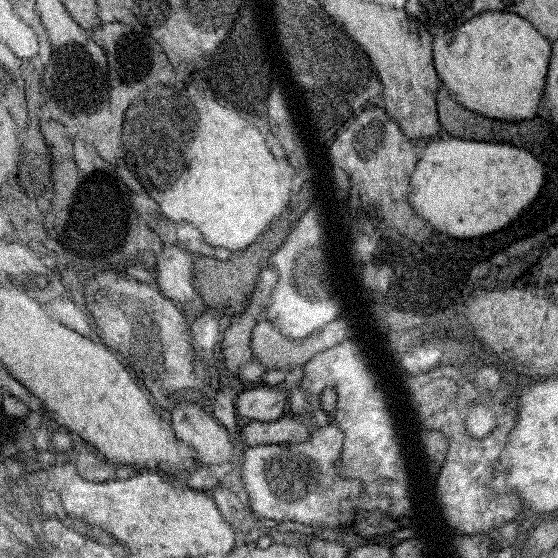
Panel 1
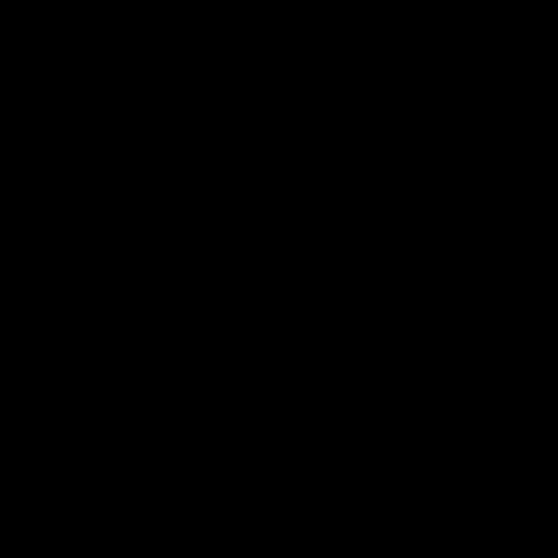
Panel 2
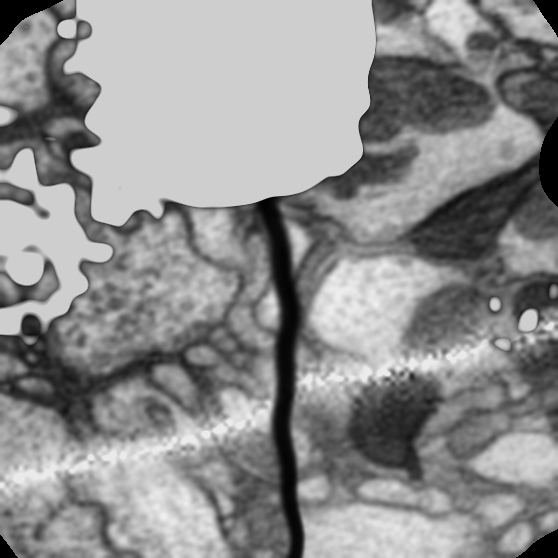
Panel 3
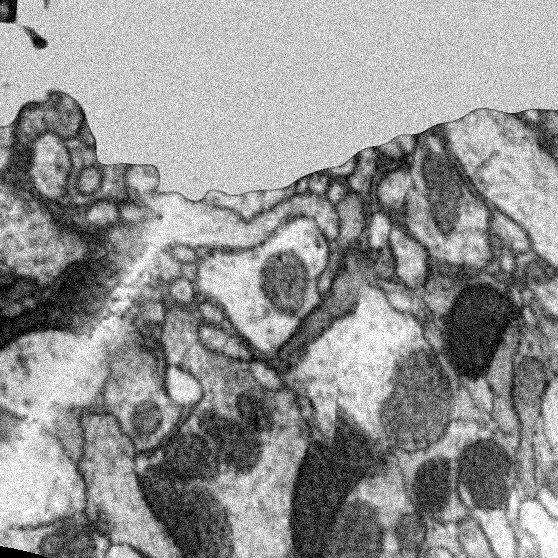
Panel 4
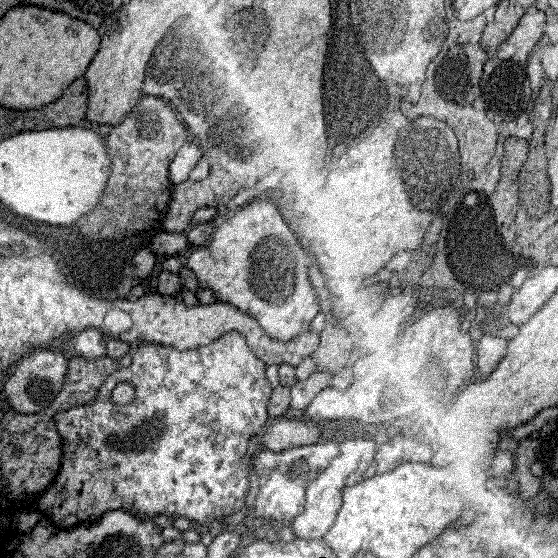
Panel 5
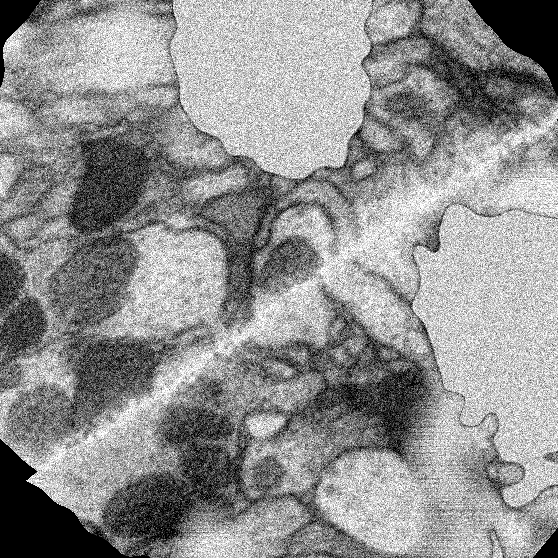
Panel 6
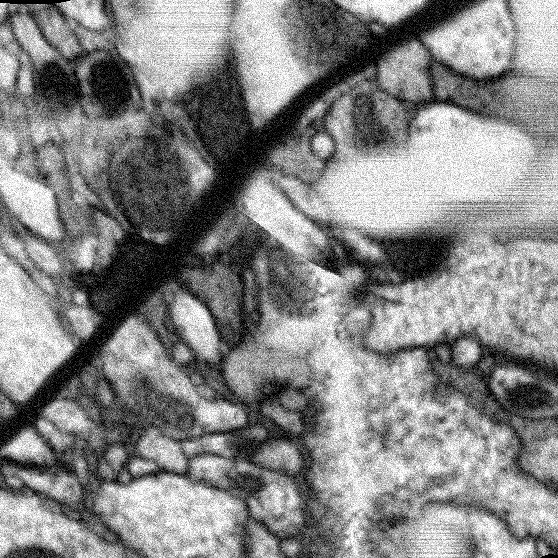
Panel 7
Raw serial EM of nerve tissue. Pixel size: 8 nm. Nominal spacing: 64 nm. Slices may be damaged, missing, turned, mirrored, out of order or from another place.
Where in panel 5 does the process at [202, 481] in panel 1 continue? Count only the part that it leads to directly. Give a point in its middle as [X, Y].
[388, 455]

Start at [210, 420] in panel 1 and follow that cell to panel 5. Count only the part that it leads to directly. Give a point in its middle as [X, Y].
[323, 499]

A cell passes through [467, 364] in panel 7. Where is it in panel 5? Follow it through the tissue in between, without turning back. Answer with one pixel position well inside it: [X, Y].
[90, 344]

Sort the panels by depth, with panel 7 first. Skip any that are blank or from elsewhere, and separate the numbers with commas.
7, 3, 5, 6, 4, 1

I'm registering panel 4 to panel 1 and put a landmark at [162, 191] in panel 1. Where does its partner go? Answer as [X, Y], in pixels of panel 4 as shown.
[421, 350]

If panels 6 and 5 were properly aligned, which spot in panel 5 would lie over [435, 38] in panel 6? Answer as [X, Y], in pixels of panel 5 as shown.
[308, 542]

